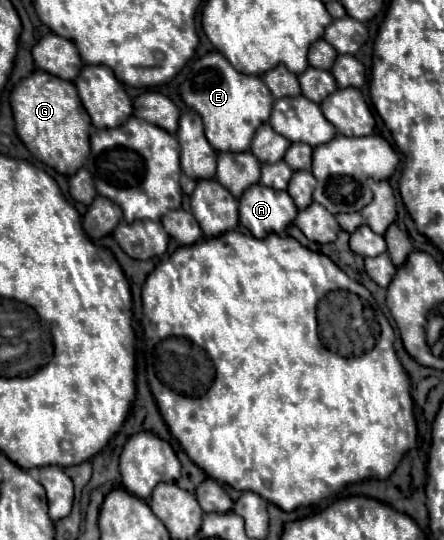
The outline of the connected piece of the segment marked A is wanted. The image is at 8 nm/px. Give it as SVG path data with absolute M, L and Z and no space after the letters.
M253 184L239 200L239 222L255 236L281 234L295 220L297 206L287 192Z

